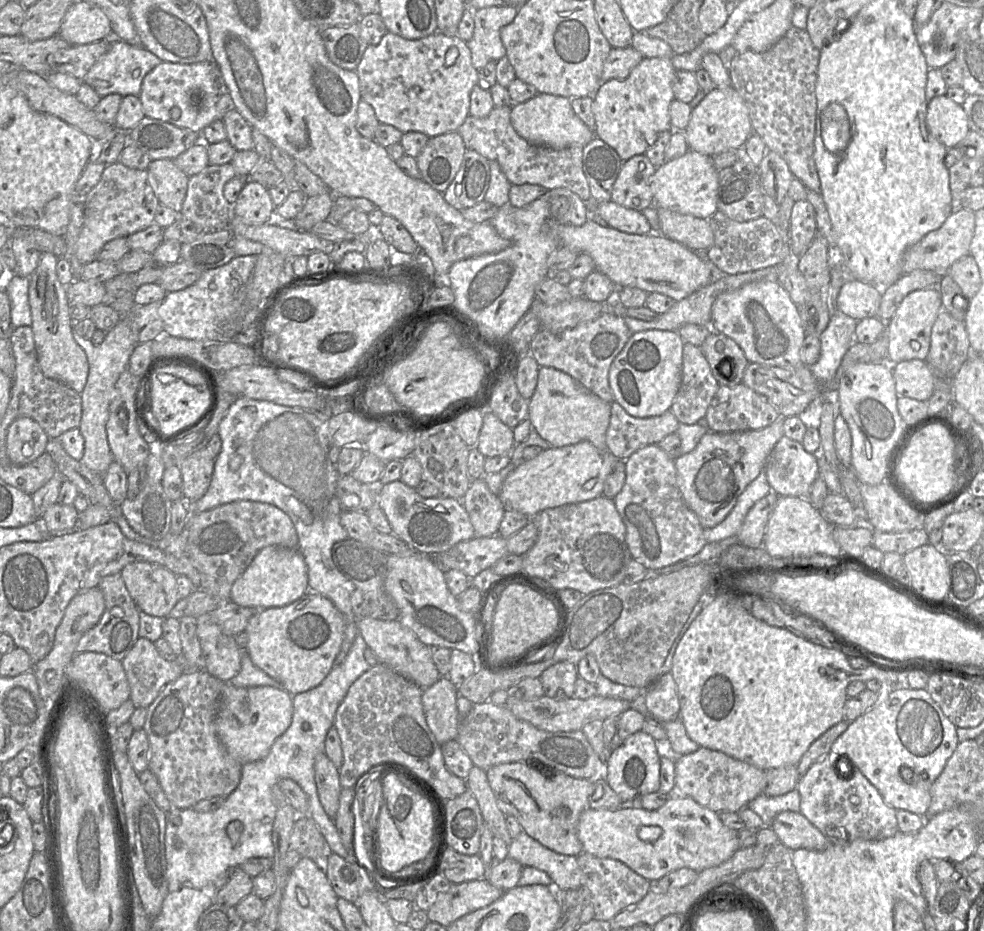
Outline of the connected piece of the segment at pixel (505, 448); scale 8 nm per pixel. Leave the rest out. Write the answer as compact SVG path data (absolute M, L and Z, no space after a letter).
M491 412L483 414L483 425L476 448L485 457L509 455L515 446L513 430Z

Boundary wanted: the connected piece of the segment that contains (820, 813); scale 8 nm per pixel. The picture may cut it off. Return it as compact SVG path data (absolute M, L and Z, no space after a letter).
M829 752L800 777L797 785L801 797L800 812L831 844L849 844L856 839L881 840L896 834L896 810L884 802L877 788L859 769L851 763L847 769L839 767L839 758L838 754Z

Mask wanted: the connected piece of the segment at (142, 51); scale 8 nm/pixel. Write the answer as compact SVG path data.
M114 36L105 40L110 40L109 49L91 67L91 69L88 71L84 79L81 80L81 82L86 82L90 86L92 86L101 98L107 96L108 94L119 94L122 97L128 95L139 96L143 79L162 61L141 45L130 45L118 38L115 38Z

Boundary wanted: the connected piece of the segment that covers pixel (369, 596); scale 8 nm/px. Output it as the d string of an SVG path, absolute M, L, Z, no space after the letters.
M347 538L333 544L332 556L343 575L355 585L356 589L363 592L366 616L381 620L398 620L399 609L384 586L389 554Z

